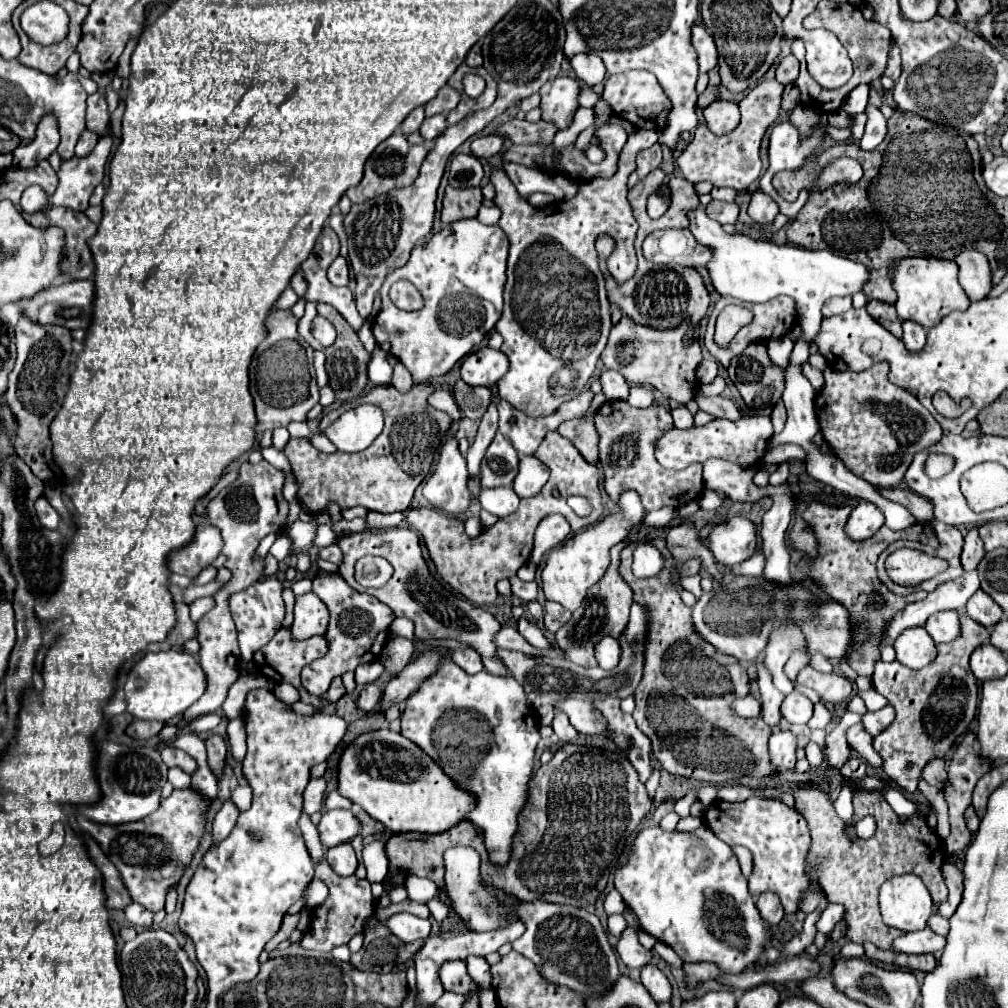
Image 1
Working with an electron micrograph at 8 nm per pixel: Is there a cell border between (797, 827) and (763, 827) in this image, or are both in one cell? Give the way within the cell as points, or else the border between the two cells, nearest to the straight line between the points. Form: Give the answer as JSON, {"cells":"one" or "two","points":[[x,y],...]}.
{"cells":"one","points":[[781,827]]}

